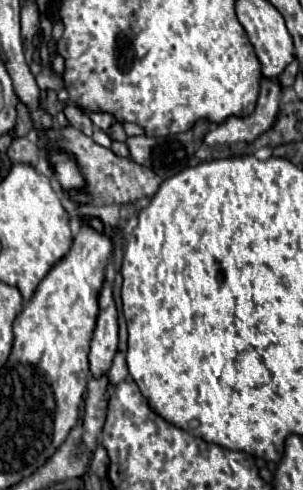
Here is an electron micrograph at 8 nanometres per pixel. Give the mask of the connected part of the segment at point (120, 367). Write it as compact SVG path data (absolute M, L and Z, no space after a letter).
M117 351L113 359L113 364L108 372L108 379L111 387L117 385L129 376L125 353Z

